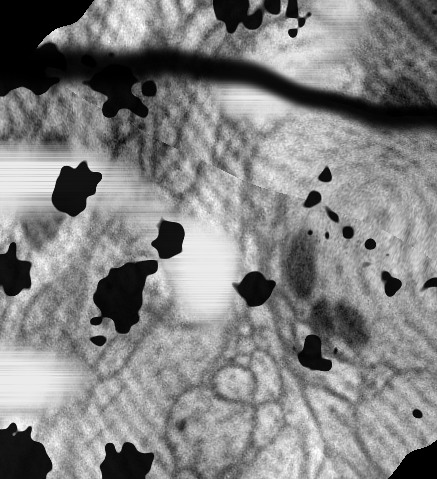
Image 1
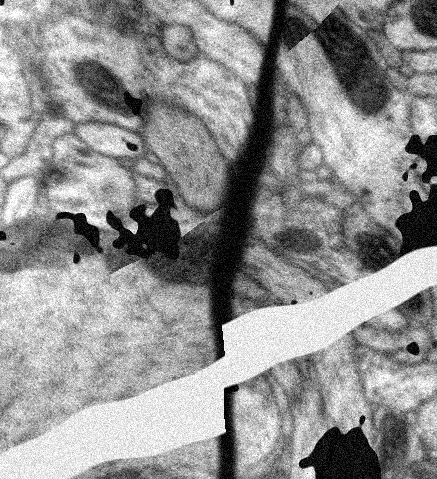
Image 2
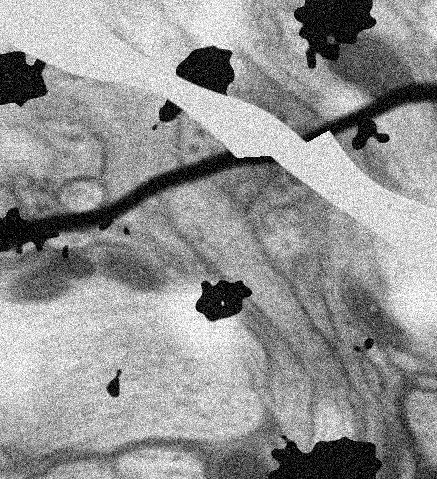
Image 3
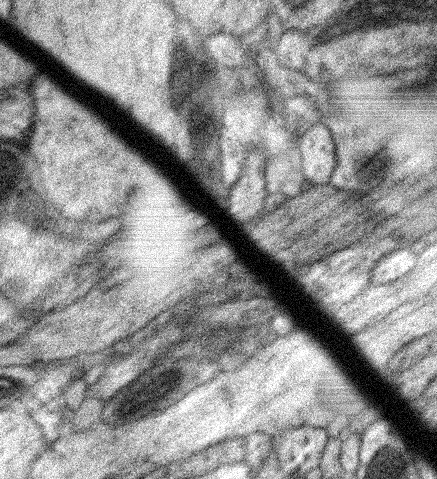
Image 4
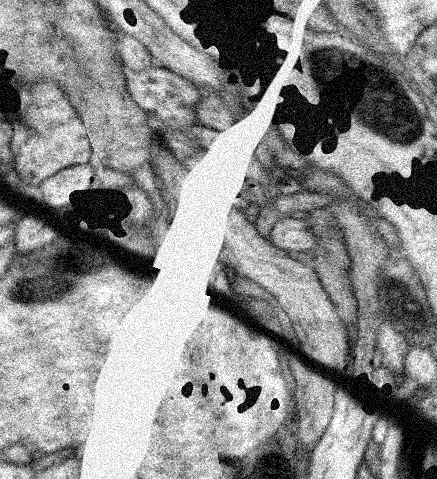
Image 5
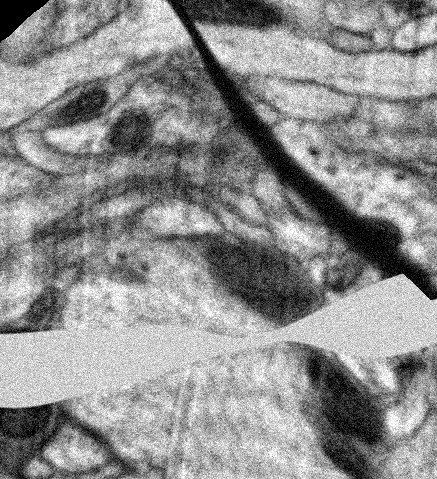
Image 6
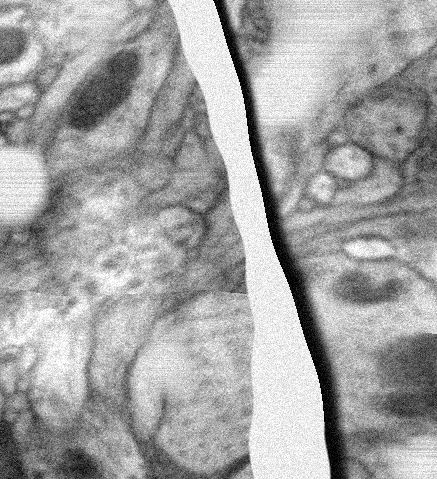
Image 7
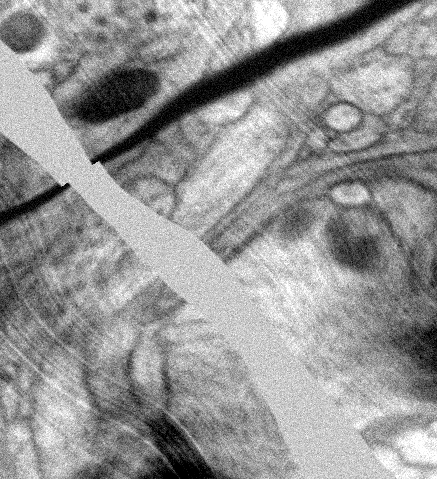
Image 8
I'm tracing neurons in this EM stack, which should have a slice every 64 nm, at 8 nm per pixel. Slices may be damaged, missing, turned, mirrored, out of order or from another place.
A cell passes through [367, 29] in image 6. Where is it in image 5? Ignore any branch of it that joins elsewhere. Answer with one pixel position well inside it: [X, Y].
[290, 3]

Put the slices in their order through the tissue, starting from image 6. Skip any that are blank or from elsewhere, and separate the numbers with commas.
6, 2, 4, 5, 3, 1, 8, 7

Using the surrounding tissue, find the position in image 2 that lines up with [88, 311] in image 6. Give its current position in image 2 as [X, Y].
[255, 433]

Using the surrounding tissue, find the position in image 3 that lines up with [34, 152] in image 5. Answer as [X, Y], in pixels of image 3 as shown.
[44, 159]

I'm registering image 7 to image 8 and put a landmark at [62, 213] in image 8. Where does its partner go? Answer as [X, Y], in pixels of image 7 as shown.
[99, 228]

